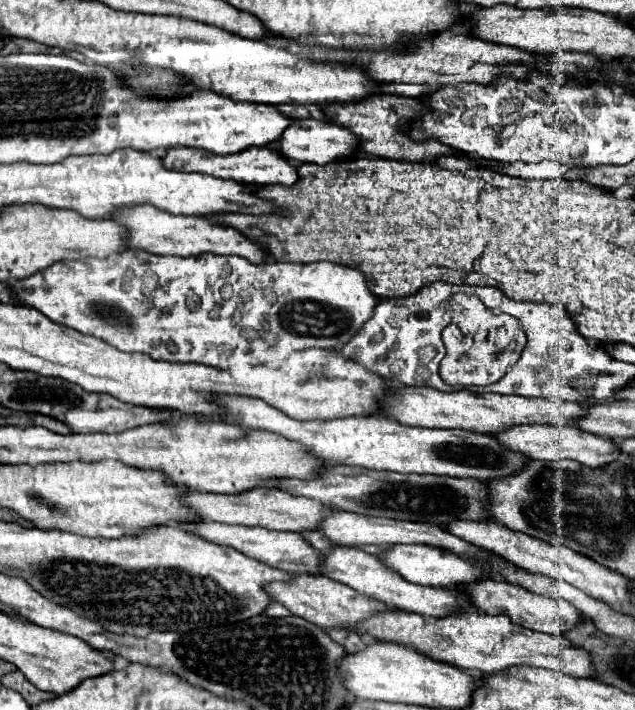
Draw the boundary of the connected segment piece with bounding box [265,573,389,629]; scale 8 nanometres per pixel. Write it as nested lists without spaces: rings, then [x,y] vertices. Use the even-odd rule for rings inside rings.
[[[293,575],[289,581],[277,581],[271,585],[265,585],[265,591],[269,593],[269,597],[277,603],[281,603],[283,607],[287,607],[293,615],[299,615],[319,627],[343,627],[343,629],[351,629],[357,621],[373,615],[375,611],[385,611],[389,609],[387,605],[371,599],[371,597],[363,597],[359,593],[353,593],[351,587],[345,587],[343,583],[337,583],[325,575]]]

